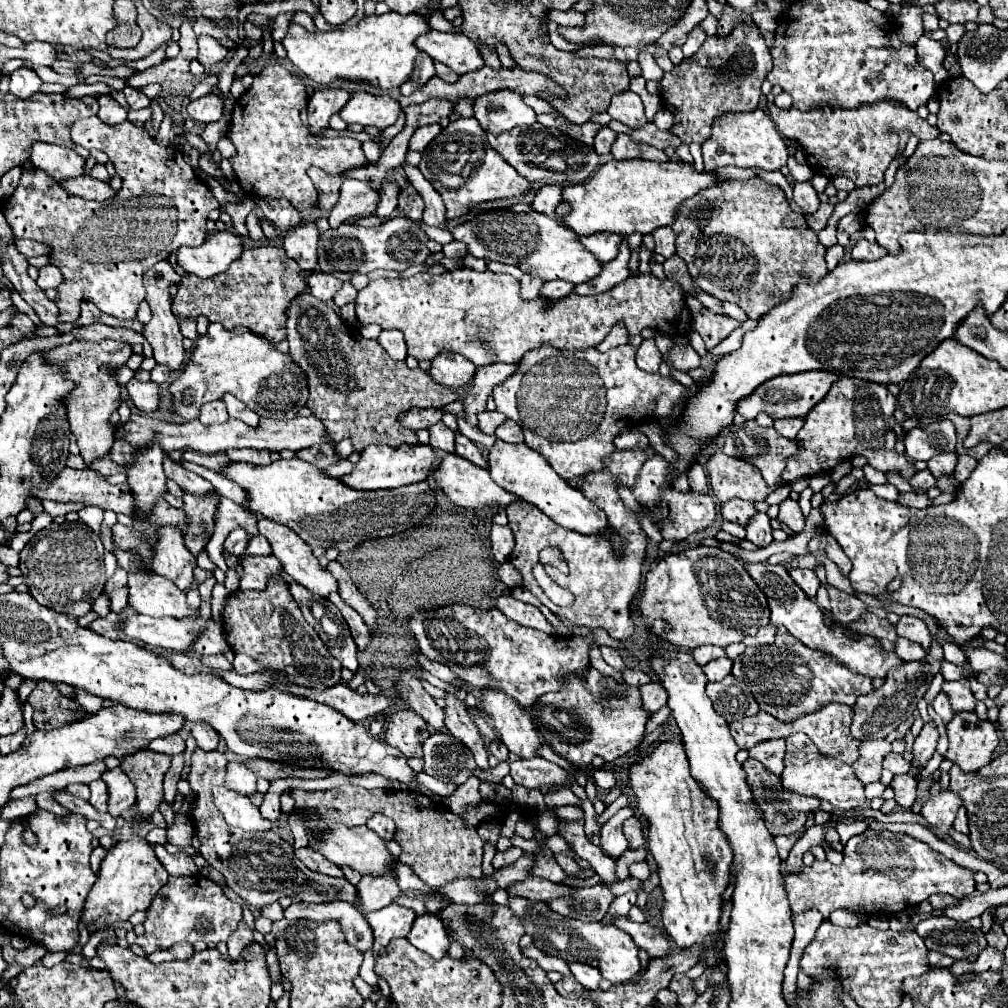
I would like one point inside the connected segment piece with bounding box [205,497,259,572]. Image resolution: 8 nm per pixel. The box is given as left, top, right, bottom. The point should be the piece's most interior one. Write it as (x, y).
(229, 515)

